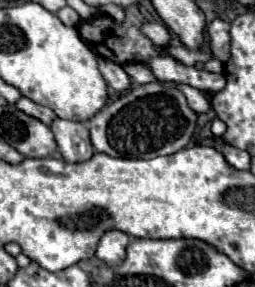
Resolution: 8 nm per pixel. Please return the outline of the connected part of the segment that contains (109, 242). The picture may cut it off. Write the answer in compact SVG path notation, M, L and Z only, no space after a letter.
M108 230L98 242L96 256L106 264L120 264L126 256L128 242L130 242L128 234L120 232L120 230Z

